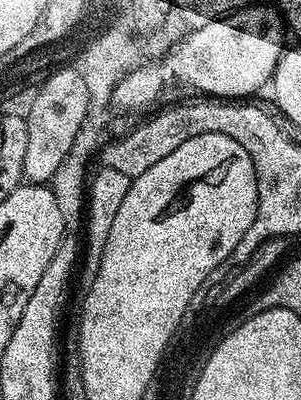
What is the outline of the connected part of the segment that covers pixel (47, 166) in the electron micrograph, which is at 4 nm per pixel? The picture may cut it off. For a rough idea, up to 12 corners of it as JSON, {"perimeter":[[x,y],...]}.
{"perimeter":[[73,66],[55,67],[24,112],[22,175],[46,184],[89,112]]}

